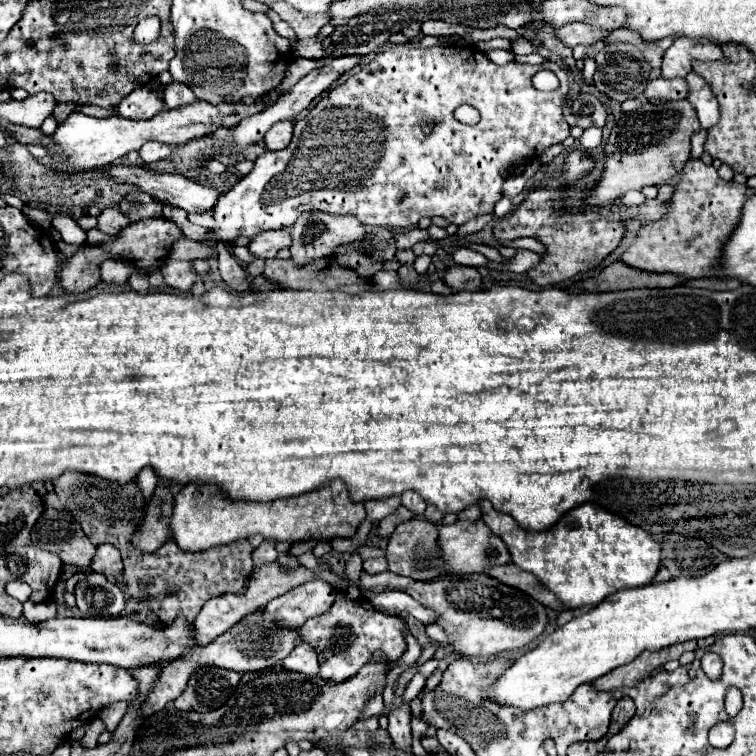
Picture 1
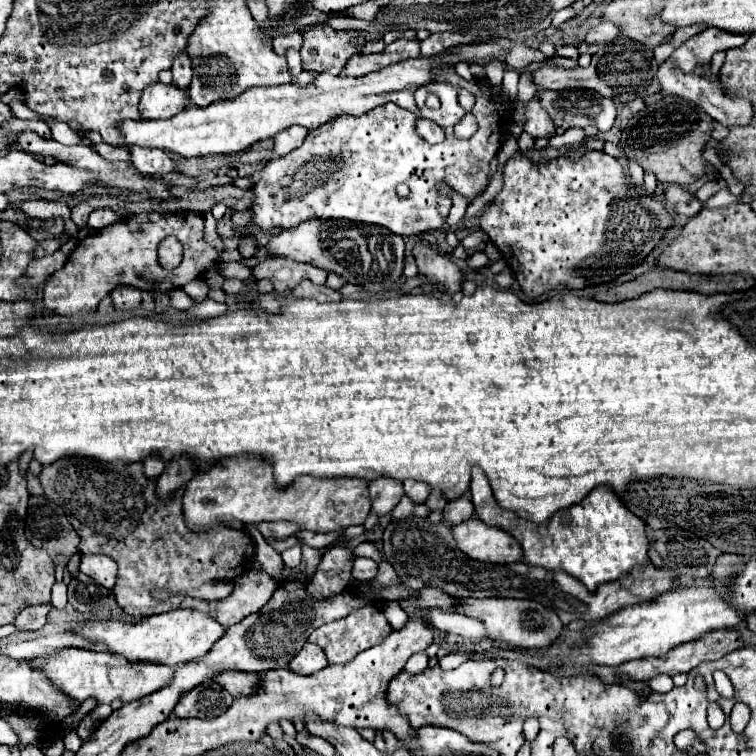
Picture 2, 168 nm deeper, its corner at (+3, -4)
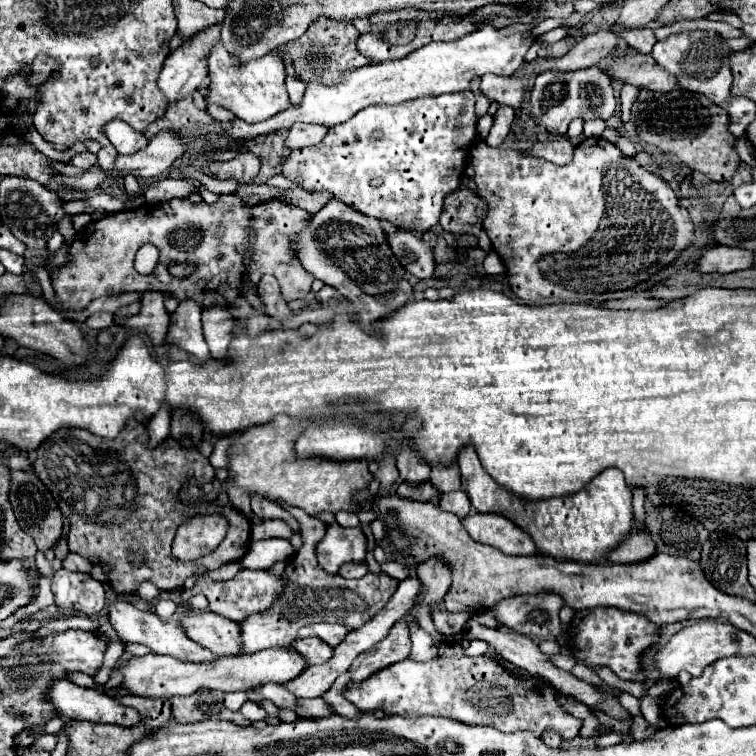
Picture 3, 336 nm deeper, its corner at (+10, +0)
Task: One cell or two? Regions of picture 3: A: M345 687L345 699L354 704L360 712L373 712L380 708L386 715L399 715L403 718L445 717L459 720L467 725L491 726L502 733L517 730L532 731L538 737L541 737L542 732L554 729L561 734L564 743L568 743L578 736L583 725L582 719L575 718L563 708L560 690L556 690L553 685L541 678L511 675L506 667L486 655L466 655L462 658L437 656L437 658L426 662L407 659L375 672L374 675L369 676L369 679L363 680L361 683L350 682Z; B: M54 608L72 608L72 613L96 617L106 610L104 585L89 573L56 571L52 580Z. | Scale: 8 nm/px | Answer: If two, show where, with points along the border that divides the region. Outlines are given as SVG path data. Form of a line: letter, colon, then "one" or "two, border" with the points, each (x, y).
A: one
B: one

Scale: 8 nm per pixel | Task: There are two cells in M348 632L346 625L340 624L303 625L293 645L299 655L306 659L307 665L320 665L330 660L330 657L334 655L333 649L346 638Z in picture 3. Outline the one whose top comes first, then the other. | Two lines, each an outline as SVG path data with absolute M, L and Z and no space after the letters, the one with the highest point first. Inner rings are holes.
M315 623L303 625L300 631L298 631L297 639L310 636L318 637L334 649L346 638L348 632L349 629L346 628L346 625Z
M318 637L296 639L293 645L309 666L324 664L334 655L333 648Z

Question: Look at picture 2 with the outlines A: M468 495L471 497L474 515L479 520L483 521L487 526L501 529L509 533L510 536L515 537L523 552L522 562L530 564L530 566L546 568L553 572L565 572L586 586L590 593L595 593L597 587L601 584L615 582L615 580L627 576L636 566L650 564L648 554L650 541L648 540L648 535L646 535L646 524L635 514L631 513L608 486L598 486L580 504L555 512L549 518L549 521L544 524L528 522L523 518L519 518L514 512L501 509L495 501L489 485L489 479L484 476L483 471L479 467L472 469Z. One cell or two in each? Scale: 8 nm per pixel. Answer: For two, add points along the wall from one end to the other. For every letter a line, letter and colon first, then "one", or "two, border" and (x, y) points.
A: one

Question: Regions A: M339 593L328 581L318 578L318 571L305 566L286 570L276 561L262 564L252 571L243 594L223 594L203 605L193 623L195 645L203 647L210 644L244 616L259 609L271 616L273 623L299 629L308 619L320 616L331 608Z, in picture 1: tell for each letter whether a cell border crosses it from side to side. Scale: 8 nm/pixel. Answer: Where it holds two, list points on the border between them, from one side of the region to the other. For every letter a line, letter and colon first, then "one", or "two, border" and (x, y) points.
A: two, border (317, 578), (299, 583), (289, 591), (271, 599), (261, 609)

